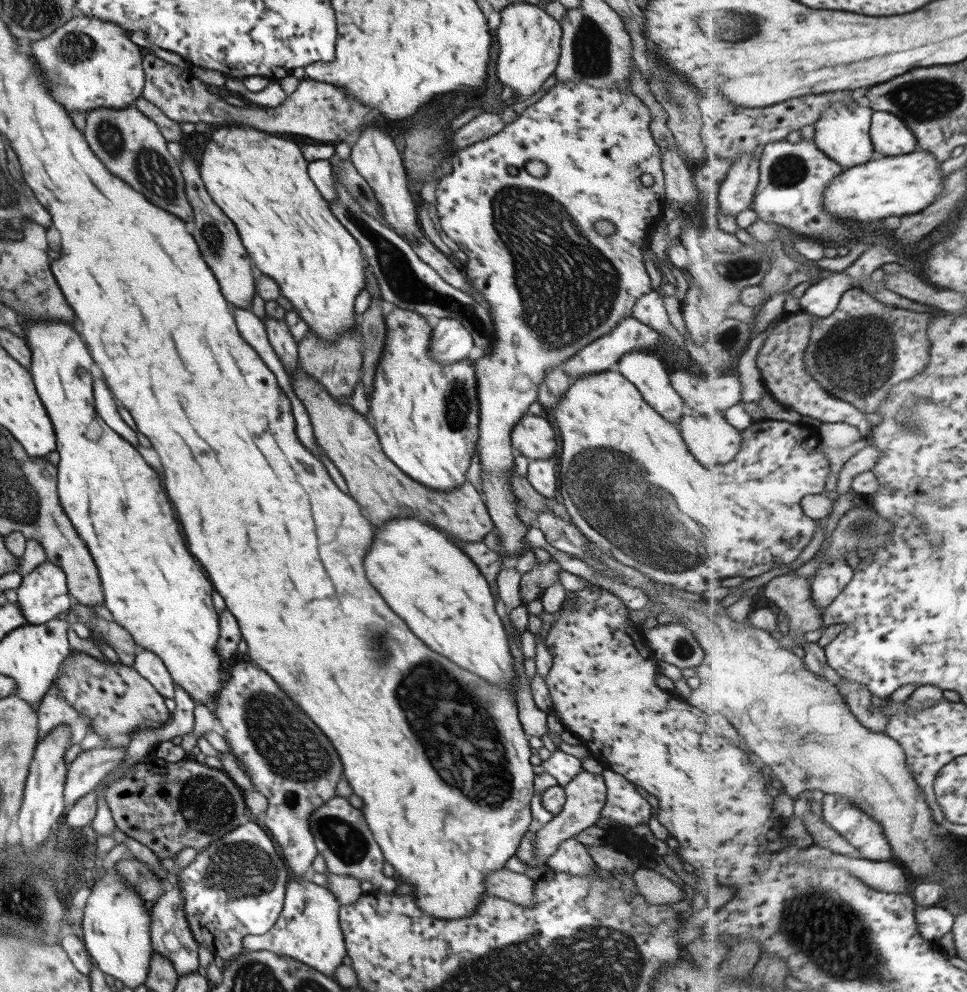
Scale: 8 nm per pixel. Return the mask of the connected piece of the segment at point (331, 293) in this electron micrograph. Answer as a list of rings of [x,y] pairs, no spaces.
[[[223,124],[220,128],[213,129],[207,135],[208,142],[203,148],[198,163],[199,178],[208,192],[212,202],[224,212],[224,215],[234,224],[240,242],[247,251],[248,258],[251,260],[251,265],[256,274],[261,274],[272,278],[280,286],[280,295],[284,296],[291,304],[292,310],[297,311],[300,317],[307,323],[308,330],[315,333],[319,338],[326,341],[334,341],[343,333],[346,333],[351,327],[357,328],[358,317],[354,311],[354,300],[357,293],[364,290],[364,264],[365,258],[362,256],[362,251],[358,243],[351,237],[351,234],[345,230],[345,227],[331,214],[327,208],[327,202],[321,197],[321,193],[316,190],[316,187],[311,183],[307,176],[306,166],[307,161],[303,160],[300,148],[280,137],[275,137],[272,134],[257,130],[255,127],[238,124]]]

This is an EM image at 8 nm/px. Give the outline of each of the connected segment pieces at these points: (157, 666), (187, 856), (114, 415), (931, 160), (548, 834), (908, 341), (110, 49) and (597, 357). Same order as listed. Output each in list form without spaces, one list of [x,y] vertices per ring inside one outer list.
[[[140,650],[133,660],[132,668],[138,672],[145,681],[151,684],[163,698],[172,698],[174,683],[161,660],[151,652]]]
[[[182,848],[173,860],[173,866],[163,876],[167,883],[166,891],[158,896],[150,909],[150,941],[153,954],[164,956],[171,961],[175,972],[179,975],[189,974],[197,970],[197,943],[191,934],[183,910],[183,899],[178,880],[178,873],[193,861],[197,851],[194,848]]]
[[[97,378],[92,381],[95,412],[111,430],[114,430],[123,440],[135,446],[137,444],[135,432],[119,418],[119,412],[117,412],[119,402],[111,394],[112,392],[103,379]]]
[[[926,150],[909,154],[871,159],[865,164],[845,169],[839,178],[827,186],[825,211],[839,219],[861,221],[865,224],[890,216],[903,217],[922,212],[943,192],[947,176],[941,175],[941,161]]]
[[[586,771],[576,774],[569,783],[562,788],[564,791],[564,803],[561,810],[552,815],[550,820],[535,831],[534,834],[534,857],[537,857],[543,865],[546,864],[546,858],[557,848],[557,845],[565,839],[574,837],[585,828],[596,824],[600,818],[600,810],[606,799],[605,782],[601,775],[593,775]]]
[[[859,287],[848,290],[833,315],[817,317],[811,314],[815,325],[805,356],[808,371],[835,395],[835,398],[850,402],[865,413],[876,412],[895,385],[922,373],[929,364],[932,344],[928,337],[928,327],[933,317],[931,312],[921,314],[883,304]]]
[[[75,14],[69,21],[59,26],[46,36],[31,42],[30,55],[40,66],[46,81],[50,84],[50,95],[68,112],[71,110],[88,110],[103,107],[122,109],[131,106],[132,102],[140,96],[144,85],[144,72],[142,69],[142,55],[144,49],[131,42],[129,32],[115,23],[101,20],[97,17],[86,17]]]
[[[631,315],[623,317],[609,332],[603,334],[602,337],[596,338],[580,348],[573,356],[565,360],[563,372],[568,376],[569,380],[576,379],[588,374],[603,372],[613,369],[616,362],[625,353],[631,353],[635,348],[655,349],[659,348],[659,344],[663,342],[661,333],[653,330],[641,322],[637,322],[636,318]]]

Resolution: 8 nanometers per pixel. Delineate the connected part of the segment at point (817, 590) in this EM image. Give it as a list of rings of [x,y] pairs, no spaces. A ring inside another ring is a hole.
[[[846,560],[821,563],[811,583],[813,598],[823,612],[849,586],[853,577],[854,570]]]

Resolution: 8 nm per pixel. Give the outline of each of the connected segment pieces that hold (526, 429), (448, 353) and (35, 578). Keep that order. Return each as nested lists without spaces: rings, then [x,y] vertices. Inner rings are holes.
[[[525,414],[513,425],[509,433],[511,447],[526,459],[551,459],[557,448],[555,432],[547,419]]]
[[[445,317],[432,324],[430,355],[438,363],[452,363],[475,354],[471,335],[458,320]]]
[[[45,560],[29,574],[23,575],[16,591],[16,604],[21,609],[27,625],[38,625],[55,618],[59,612],[67,612],[71,596],[66,587],[66,576],[60,566]]]

